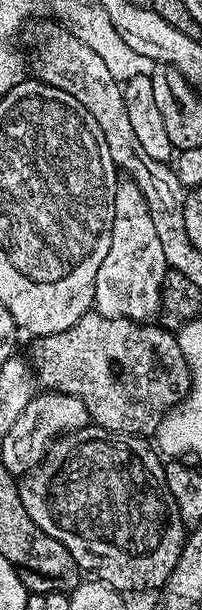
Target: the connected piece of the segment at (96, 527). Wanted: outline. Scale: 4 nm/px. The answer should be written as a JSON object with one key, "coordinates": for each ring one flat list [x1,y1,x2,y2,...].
{"coordinates":[[89,425,80,431,62,435,43,461,19,480,22,505,38,529,50,533,54,541,62,541,70,549,70,557,81,572,121,593,151,591,161,588,178,564,186,538,186,524,172,500,164,480,164,463,157,448,147,438,117,435,104,427]]}

